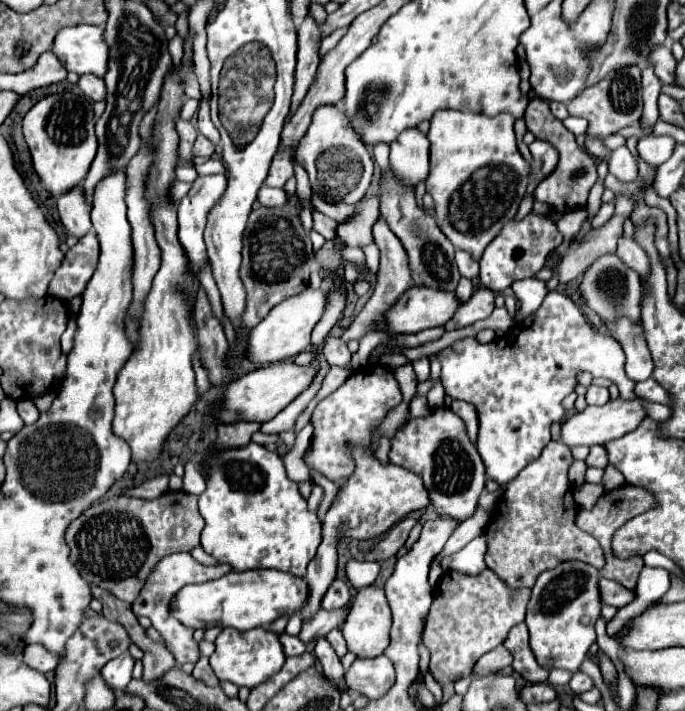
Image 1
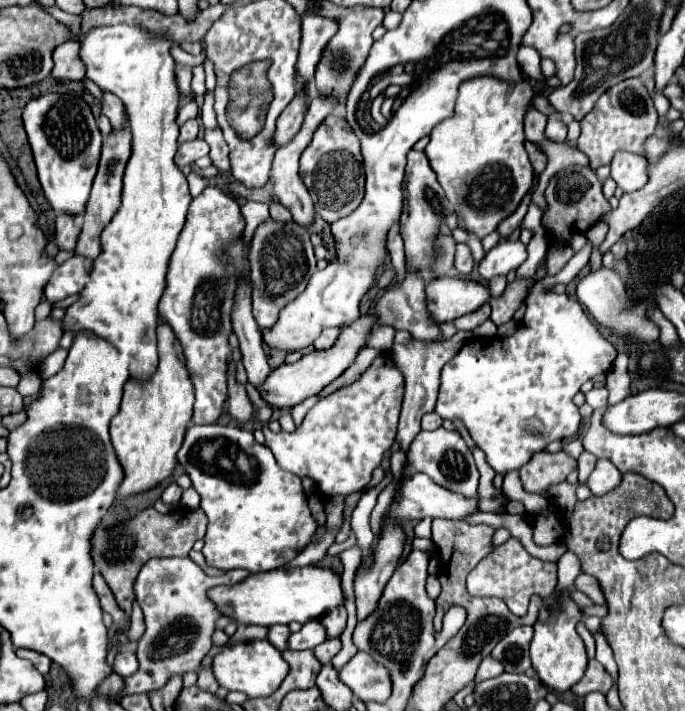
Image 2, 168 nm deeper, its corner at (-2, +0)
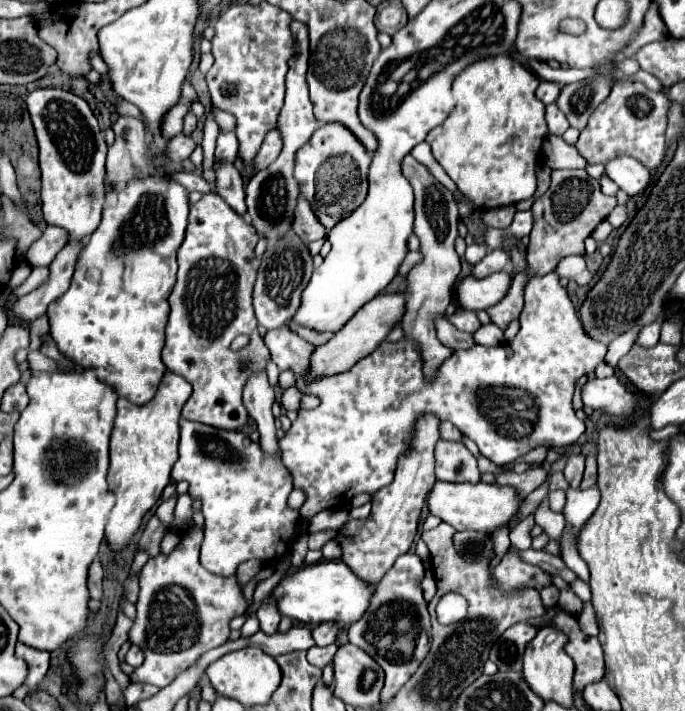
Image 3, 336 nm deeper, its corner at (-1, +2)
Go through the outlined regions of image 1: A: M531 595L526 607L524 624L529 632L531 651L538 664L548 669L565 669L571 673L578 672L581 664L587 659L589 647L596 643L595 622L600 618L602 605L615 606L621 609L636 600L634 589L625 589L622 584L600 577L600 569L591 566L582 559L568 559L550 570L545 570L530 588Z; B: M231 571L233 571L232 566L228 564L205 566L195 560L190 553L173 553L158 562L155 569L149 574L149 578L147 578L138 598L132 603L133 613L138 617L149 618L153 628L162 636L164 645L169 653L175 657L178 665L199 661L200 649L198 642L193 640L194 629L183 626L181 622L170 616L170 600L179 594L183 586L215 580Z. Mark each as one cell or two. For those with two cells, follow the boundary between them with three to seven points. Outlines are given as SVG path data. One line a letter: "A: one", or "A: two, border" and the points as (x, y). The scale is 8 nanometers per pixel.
A: two, border (600, 577), (599, 591), (602, 604)
B: one

